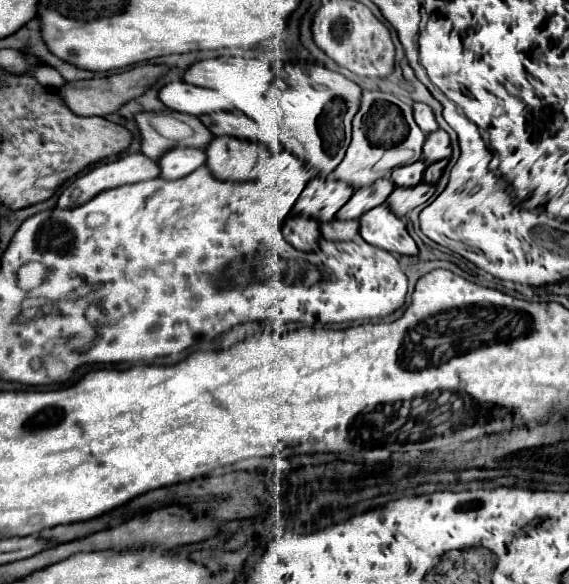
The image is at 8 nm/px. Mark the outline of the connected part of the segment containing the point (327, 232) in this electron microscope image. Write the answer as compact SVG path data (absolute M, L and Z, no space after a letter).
M333 220L331 224L321 224L321 234L325 240L333 242L349 242L355 240L359 234L359 222L357 220Z

